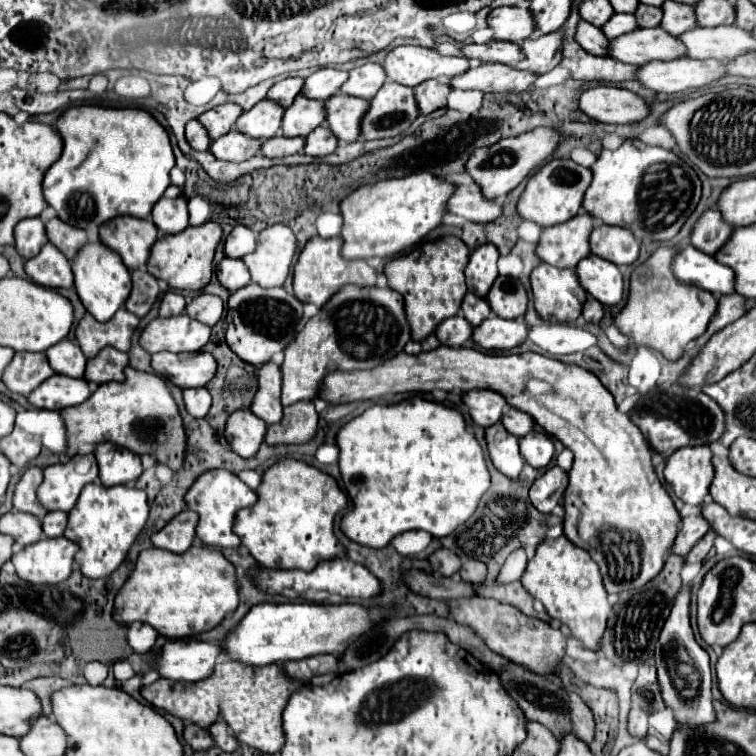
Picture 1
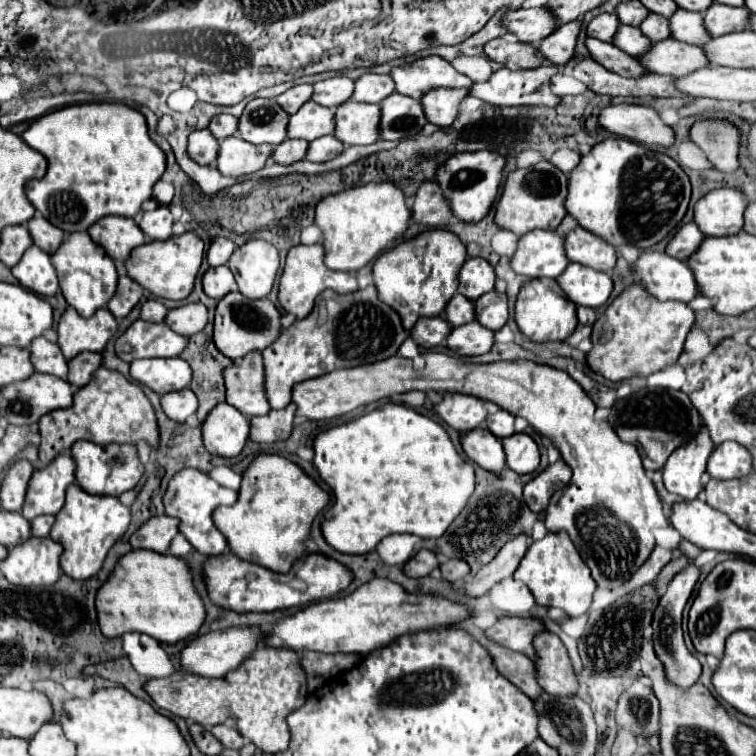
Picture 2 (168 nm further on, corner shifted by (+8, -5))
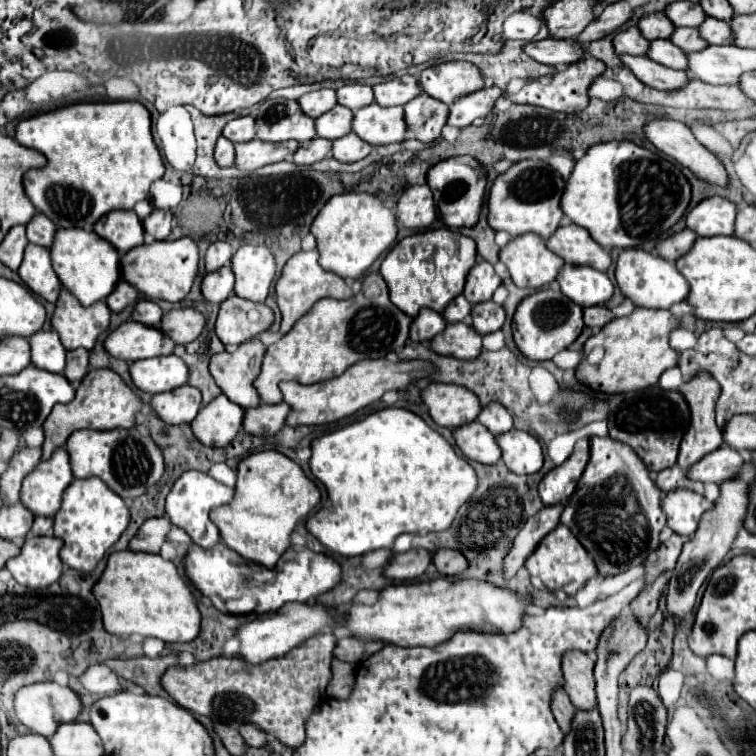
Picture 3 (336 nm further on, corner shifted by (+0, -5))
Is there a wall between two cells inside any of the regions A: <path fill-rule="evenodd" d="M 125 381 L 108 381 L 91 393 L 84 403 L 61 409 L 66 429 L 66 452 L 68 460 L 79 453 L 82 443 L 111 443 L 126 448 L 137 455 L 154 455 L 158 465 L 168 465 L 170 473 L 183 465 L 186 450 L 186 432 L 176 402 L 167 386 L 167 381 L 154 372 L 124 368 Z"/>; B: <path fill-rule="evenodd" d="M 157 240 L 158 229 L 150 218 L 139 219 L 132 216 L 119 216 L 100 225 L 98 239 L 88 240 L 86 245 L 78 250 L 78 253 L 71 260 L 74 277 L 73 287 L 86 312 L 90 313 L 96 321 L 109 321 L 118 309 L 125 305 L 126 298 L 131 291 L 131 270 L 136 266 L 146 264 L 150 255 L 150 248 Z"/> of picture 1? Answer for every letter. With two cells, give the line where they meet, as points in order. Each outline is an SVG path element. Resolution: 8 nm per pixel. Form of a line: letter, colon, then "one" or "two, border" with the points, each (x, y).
A: one
B: two, border (98, 238), (103, 244), (111, 248), (130, 270)

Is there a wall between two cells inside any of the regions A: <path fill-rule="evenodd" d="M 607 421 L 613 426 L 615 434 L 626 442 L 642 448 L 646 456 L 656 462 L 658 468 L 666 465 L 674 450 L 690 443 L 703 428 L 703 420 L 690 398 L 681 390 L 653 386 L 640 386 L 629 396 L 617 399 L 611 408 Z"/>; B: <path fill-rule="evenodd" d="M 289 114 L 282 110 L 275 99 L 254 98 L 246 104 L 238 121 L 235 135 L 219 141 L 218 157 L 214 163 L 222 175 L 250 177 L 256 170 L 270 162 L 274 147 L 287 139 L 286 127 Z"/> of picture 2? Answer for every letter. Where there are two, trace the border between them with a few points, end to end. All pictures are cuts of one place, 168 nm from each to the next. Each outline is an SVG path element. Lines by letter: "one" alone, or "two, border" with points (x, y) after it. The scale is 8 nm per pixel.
A: one
B: two, border (235, 135), (254, 144), (270, 143), (275, 146)

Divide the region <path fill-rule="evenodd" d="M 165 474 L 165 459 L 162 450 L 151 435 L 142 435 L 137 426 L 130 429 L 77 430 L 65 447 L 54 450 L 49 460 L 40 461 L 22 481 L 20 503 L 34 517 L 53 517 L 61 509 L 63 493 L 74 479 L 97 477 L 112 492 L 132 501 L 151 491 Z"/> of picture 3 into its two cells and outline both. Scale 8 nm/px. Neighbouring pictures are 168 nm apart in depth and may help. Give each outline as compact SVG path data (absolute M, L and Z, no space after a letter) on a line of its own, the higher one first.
M137 426L107 431L77 430L68 438L65 447L74 479L97 477L126 502L151 491L165 474L165 459L162 450L153 441L151 435L142 435Z
M66 447L54 450L49 460L40 461L32 472L22 481L20 503L30 510L34 517L53 517L61 509L63 493L67 486L73 482L73 470Z

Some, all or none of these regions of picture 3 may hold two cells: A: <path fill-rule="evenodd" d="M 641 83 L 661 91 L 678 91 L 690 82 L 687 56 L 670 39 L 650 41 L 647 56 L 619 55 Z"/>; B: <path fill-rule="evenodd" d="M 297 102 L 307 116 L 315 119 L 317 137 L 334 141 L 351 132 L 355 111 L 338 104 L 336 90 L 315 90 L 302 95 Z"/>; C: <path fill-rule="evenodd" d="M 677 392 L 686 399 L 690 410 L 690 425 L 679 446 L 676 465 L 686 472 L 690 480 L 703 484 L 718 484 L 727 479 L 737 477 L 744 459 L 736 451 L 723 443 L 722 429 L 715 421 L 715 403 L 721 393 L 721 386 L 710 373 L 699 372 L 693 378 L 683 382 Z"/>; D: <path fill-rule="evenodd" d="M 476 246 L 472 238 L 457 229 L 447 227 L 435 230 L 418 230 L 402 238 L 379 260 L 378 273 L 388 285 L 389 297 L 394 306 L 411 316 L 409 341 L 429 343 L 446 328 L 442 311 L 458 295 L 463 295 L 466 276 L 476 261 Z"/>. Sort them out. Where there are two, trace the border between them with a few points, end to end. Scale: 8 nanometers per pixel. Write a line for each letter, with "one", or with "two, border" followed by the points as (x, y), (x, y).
A: two, border (646, 56), (673, 69), (686, 71)
B: two, border (338, 104), (324, 113), (322, 112), (315, 119)
C: two, border (724, 444), (703, 456), (687, 472)
D: two, border (440, 313), (435, 309), (422, 308), (413, 319)

